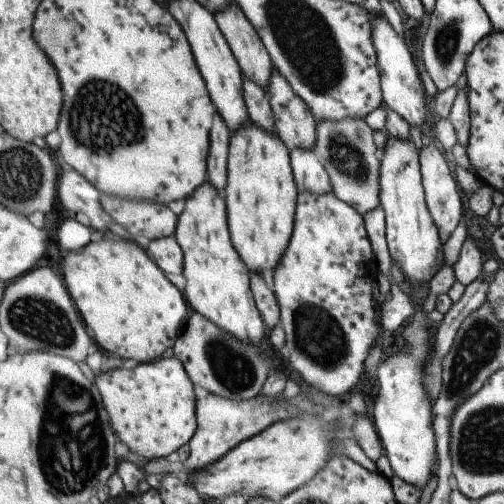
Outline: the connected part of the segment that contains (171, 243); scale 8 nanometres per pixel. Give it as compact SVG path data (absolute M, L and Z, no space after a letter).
M175 235L148 243L146 251L159 264L159 268L163 268L163 272L167 272L167 274L183 274L185 252Z

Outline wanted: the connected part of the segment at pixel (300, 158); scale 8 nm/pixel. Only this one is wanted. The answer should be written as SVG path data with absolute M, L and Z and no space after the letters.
M294 148L290 153L299 192L331 193L327 173L313 149Z

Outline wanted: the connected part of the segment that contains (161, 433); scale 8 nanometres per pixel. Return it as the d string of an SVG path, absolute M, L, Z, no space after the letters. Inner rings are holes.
M179 357L161 358L142 362L133 369L112 369L106 372L95 373L91 371L95 384L103 394L105 404L110 416L114 431L119 431L120 440L129 450L147 461L155 458L167 458L169 454L177 452L198 431L197 402L201 391L191 380L186 366Z

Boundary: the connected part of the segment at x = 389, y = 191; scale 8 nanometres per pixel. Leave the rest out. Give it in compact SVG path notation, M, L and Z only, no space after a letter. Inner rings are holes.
M387 136L378 163L378 199L384 212L389 256L403 271L409 282L428 283L431 276L441 268L443 256L437 227L433 224L424 201L418 151L411 139Z

